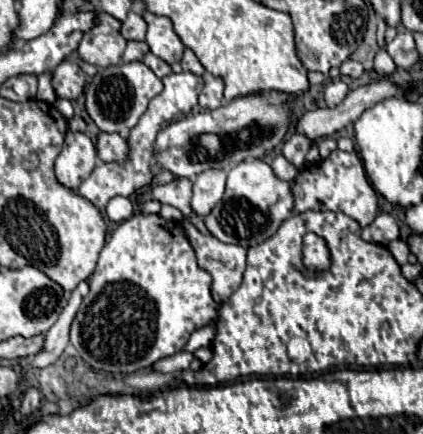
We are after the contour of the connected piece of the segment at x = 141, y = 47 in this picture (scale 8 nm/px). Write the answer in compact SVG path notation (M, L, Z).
M127 41L127 49L123 53L123 63L131 63L131 61L143 61L145 53L149 51L147 43L141 41Z

